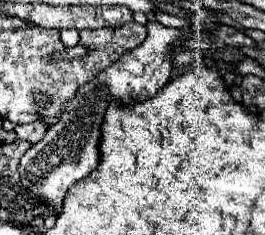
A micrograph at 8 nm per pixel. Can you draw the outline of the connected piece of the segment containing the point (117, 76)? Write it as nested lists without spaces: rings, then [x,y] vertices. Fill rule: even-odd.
[[[158,21],[146,23],[146,29],[148,37],[142,45],[126,51],[126,55],[120,55],[118,61],[100,71],[92,81],[80,85],[74,99],[68,101],[60,121],[52,125],[46,131],[44,139],[32,145],[20,159],[20,179],[24,187],[58,211],[68,189],[84,179],[90,171],[94,171],[94,167],[98,167],[100,163],[100,127],[104,123],[104,113],[110,101],[116,101],[120,105],[136,105],[140,101],[146,101],[154,97],[172,75],[172,43],[174,39],[180,39],[182,33],[178,29],[168,29]]]

